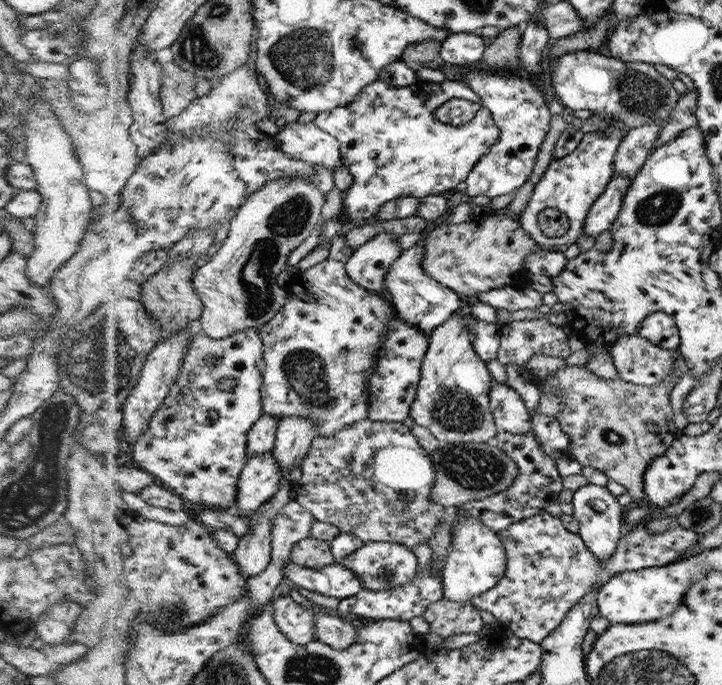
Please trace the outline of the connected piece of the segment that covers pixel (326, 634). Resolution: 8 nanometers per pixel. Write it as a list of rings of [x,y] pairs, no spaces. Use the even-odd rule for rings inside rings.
[[[319,611],[315,613],[319,640],[336,650],[346,650],[357,642],[359,631],[347,619]]]

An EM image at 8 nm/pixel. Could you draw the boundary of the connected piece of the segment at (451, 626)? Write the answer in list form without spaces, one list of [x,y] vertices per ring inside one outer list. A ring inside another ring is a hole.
[[[440,600],[428,604],[423,616],[430,625],[430,632],[443,638],[458,634],[476,634],[483,627],[480,609],[471,601]]]

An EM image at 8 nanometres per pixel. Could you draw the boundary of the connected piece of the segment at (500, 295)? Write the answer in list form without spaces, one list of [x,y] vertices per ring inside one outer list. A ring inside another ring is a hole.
[[[504,286],[502,288],[481,292],[476,296],[477,300],[490,304],[495,309],[506,309],[507,311],[532,309],[544,304],[542,293],[527,287]]]

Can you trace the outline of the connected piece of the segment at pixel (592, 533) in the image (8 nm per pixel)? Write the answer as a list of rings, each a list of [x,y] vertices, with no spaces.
[[[588,483],[573,492],[573,517],[579,522],[579,535],[584,537],[584,543],[589,551],[602,562],[607,561],[617,550],[625,531],[622,528],[622,505],[608,487]]]

